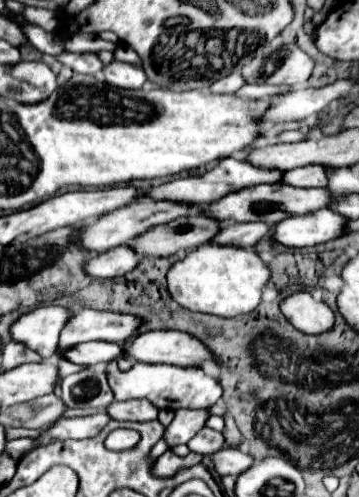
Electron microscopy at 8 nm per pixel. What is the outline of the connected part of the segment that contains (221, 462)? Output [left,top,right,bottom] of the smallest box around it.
[213,449,253,475]

